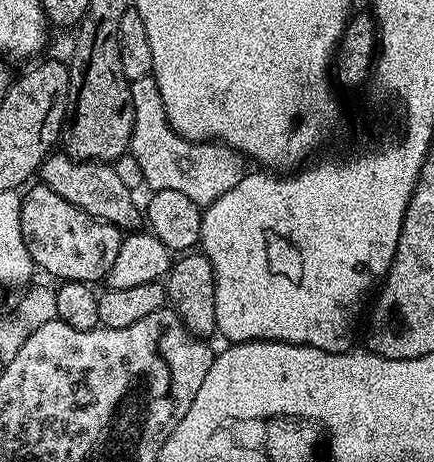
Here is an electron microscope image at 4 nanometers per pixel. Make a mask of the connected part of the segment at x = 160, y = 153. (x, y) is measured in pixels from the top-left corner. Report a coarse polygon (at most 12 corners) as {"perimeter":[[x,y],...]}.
{"perimeter":[[152,74],[132,80],[129,151],[149,189],[204,209],[247,174],[220,141],[182,137]]}

